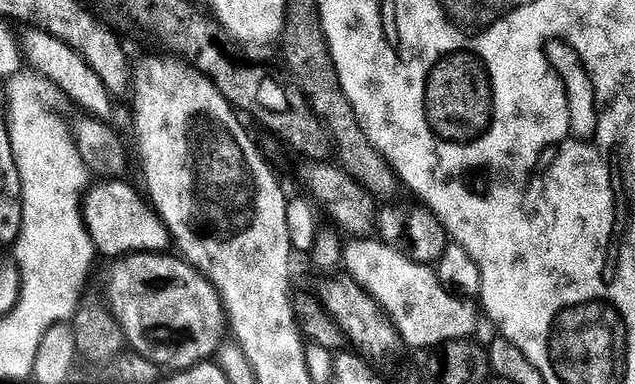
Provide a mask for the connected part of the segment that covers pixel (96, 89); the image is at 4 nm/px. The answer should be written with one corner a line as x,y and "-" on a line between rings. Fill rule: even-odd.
27,27
22,32
18,34
18,38
19,48
23,51
23,60
28,66
32,65
30,68
44,82
52,81
69,100
76,101
84,109
82,111
84,114
96,119
109,118
113,104
111,92
105,87
101,75
97,75
97,71
93,71
93,67
89,67
89,63
85,63
85,59
81,59
77,51
73,51
73,47
69,47
44,29

